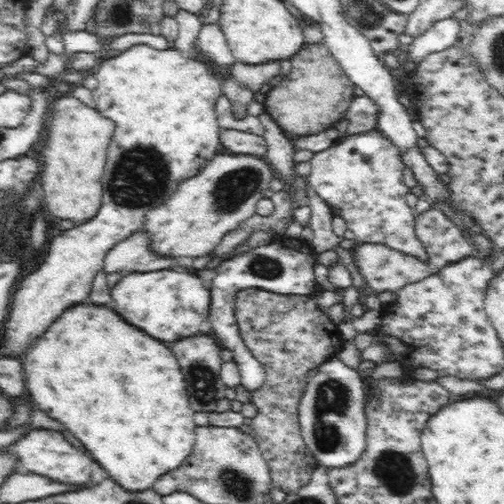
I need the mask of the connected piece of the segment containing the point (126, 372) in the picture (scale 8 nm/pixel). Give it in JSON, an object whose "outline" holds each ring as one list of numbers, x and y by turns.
{"outline":[[86,300,77,303,78,306,70,306,70,310,66,310,66,314,62,314,62,318,58,318,58,322,54,322,54,326,50,326,50,330,45,330,36,341,33,341,32,346,20,356,19,361,22,363,23,376,25,377,25,389,28,390,32,402,36,403,38,408,48,413,50,417,64,423,66,428,74,433,76,438,88,449,88,454,98,461,109,477,114,478,114,481,118,482,124,490,142,492,153,489,156,487,158,476,182,465,196,446,194,431,196,423,193,417,195,412,189,403,186,381,178,359,166,342,158,342,158,339,142,332,142,329,130,325,130,322,124,320,124,317,118,316,118,313,114,312,113,306,89,303]]}

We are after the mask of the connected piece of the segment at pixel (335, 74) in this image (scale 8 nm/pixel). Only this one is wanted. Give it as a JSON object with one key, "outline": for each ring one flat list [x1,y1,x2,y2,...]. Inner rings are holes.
{"outline":[[320,43,304,46,290,59,291,71,265,94,264,110,272,114,282,130,292,134,306,136,331,128,350,112,351,102,355,100,352,95,354,83,350,82,334,55]]}

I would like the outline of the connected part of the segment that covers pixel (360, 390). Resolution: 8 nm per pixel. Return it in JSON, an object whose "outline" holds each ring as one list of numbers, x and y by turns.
{"outline":[[336,355,318,366,317,373,306,383,298,402,298,420,306,448,319,465,340,468,360,458,366,446,365,388,360,373,346,366]]}

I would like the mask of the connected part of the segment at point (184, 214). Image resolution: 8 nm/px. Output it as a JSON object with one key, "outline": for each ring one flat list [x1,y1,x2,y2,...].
{"outline":[[220,152,197,175,182,181,161,205,144,216,143,228,152,233,155,252,170,256,199,257,212,253,221,238,237,229,256,212,256,202,270,188,272,165,262,155]]}

